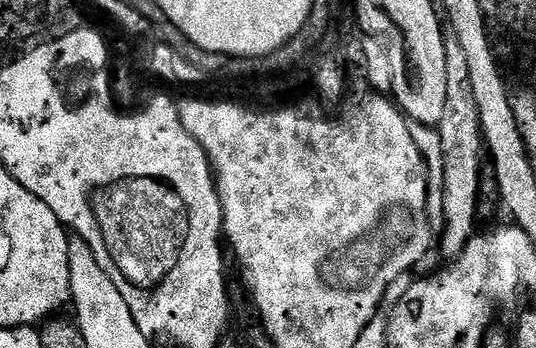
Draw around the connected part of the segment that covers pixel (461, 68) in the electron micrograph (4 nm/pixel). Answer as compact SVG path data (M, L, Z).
M455 39L448 41L446 67L446 105L438 126L444 155L444 169L440 173L444 229L441 239L440 236L438 239L438 249L441 249L448 259L455 259L471 241L475 232L474 217L478 215L480 175L484 169L482 163L484 142L479 109L469 77L468 60L466 53Z

